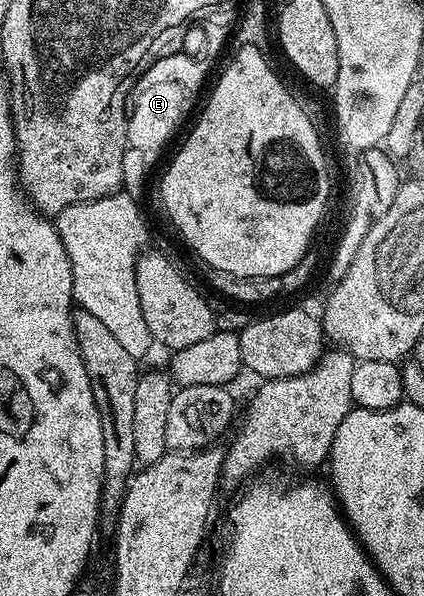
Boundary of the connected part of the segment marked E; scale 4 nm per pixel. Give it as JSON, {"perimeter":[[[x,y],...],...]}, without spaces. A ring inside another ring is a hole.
{"perimeter":[[[187,51],[172,53],[156,61],[136,82],[130,100],[131,110],[127,126],[128,148],[123,154],[123,191],[132,199],[141,201],[146,180],[171,140],[176,128],[190,111],[210,70],[206,58],[196,58]]]}

